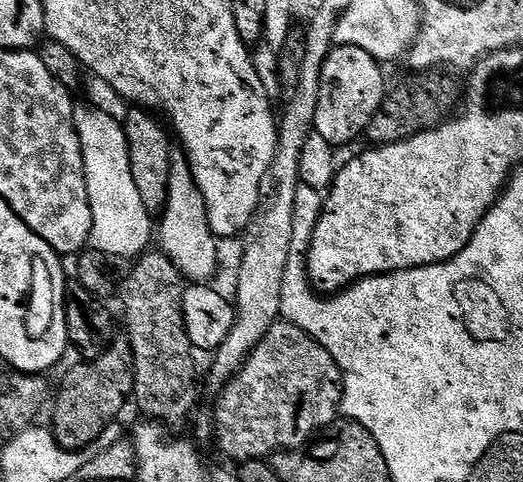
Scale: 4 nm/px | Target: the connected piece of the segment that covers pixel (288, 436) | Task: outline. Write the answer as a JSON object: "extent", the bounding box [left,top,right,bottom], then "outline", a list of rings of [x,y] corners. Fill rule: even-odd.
{"extent":[213,321,341,461],"outline":[[[277,321],[269,333],[261,337],[238,375],[230,379],[218,395],[213,414],[214,442],[219,442],[220,449],[234,461],[267,459],[277,451],[293,451],[296,447],[307,446],[335,422],[341,411],[341,376],[333,357],[316,339],[292,323]]]}

